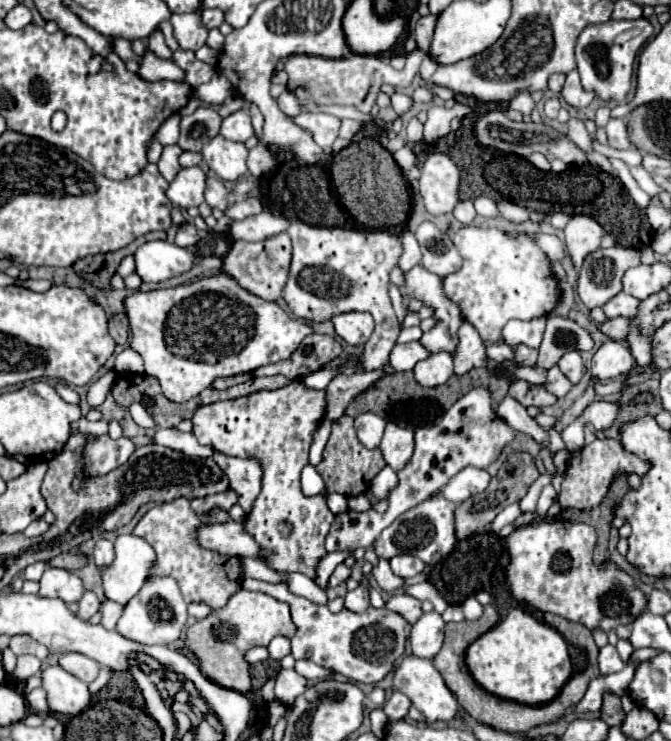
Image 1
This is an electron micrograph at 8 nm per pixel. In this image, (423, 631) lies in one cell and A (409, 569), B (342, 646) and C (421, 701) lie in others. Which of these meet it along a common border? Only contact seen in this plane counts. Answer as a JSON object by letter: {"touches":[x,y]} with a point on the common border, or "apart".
{"A":"apart","B":{"touches":[410,633]},"C":{"touches":[422,657]}}

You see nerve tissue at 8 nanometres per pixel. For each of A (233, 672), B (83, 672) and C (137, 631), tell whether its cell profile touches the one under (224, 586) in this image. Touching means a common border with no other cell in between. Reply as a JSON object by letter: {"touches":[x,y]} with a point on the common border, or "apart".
{"A":{"touches":[227,601]},"B":"apart","C":{"touches":[177,583]}}

